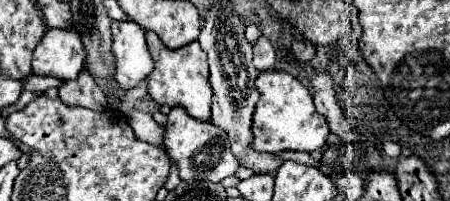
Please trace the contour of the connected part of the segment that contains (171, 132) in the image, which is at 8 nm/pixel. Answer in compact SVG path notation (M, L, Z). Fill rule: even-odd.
M181 107L171 109L171 113L167 115L163 145L167 149L169 159L177 165L179 177L183 181L205 179L211 183L219 183L221 179L233 175L239 169L237 159L233 157L233 153L229 149L229 139L225 135L225 131L221 127L215 127L213 123L203 123L203 121L191 119Z

